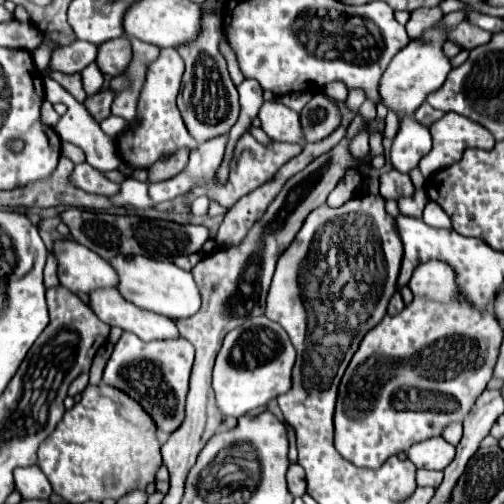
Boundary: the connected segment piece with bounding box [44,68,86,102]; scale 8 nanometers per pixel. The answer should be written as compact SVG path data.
M46 68L46 70L44 70L44 76L56 80L58 84L62 84L78 102L84 102L84 100L86 100L86 92L84 92L84 88L82 88L80 74L64 74L64 72L56 72L56 70Z

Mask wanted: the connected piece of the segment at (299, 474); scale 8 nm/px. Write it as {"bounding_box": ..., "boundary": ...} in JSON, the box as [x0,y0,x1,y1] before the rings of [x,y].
{"bounding_box":[288,464,306,498],"boundary":[[[292,464],[288,468],[288,490],[294,498],[302,498],[306,494],[306,480],[304,470],[298,464]]]}

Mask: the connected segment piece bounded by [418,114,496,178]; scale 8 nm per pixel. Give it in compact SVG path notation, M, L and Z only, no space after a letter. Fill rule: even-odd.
M444 114L430 126L430 132L434 146L418 164L424 178L458 162L466 148L490 150L496 142L484 126L460 114Z

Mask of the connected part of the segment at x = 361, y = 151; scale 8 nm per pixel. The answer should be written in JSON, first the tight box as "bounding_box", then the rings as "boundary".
{"bounding_box":[350,132,370,158],"boundary":[[[360,132],[360,134],[350,142],[350,152],[352,152],[354,156],[360,156],[360,158],[364,158],[364,156],[370,154],[368,134],[366,134],[366,132]]]}

